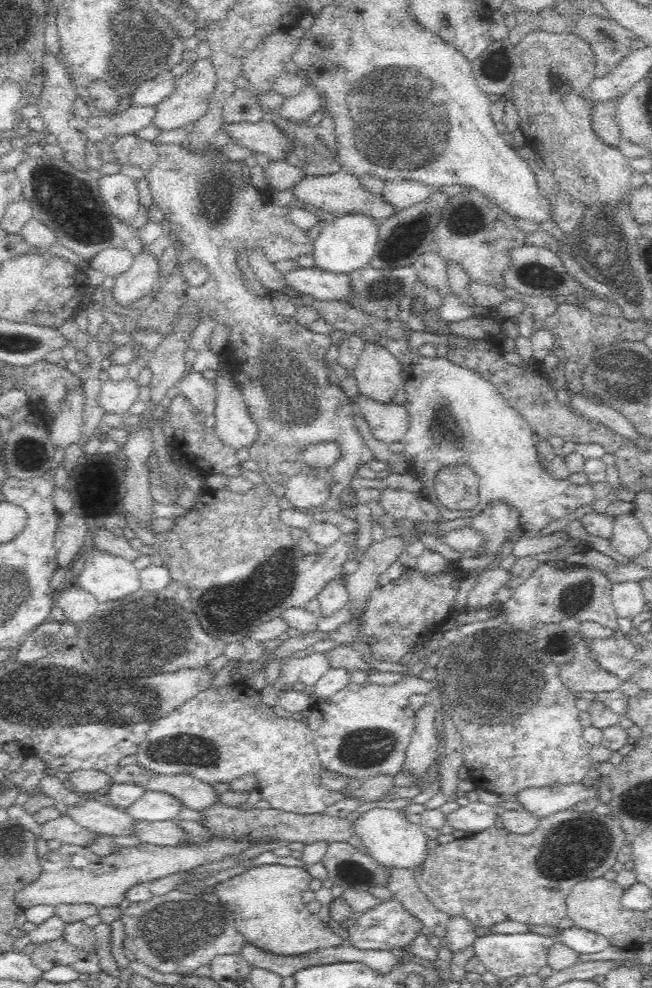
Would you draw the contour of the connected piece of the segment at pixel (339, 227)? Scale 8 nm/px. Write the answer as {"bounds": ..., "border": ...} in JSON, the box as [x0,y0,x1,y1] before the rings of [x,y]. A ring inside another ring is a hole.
{"bounds":[313,214,380,274],"border":[[[364,214],[336,217],[331,223],[323,224],[317,240],[313,242],[316,268],[337,274],[349,274],[360,268],[369,268],[372,257],[377,254],[379,226],[380,222]]]}

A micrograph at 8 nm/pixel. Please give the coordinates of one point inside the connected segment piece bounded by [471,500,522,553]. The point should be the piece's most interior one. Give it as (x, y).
(499, 520)

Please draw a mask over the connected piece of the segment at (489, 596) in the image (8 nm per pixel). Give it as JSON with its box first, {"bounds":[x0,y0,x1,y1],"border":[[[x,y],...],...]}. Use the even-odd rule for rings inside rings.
{"bounds":[465,566,509,610],"border":[[[499,566],[497,568],[483,570],[478,574],[474,586],[469,591],[468,606],[465,610],[480,609],[492,605],[496,601],[497,592],[501,588],[506,587],[508,583],[509,570],[502,569]]]}

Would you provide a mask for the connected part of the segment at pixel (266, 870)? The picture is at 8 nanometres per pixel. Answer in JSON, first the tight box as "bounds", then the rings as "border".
{"bounds":[214,864,344,956],"border":[[[267,864],[246,868],[242,874],[218,882],[214,894],[234,917],[234,926],[247,940],[266,952],[298,956],[318,948],[344,944],[330,927],[308,913],[302,896],[309,889],[310,873],[304,867]]]}

